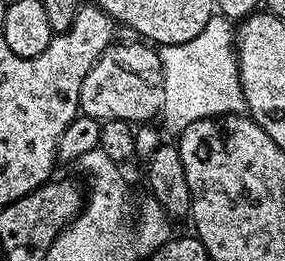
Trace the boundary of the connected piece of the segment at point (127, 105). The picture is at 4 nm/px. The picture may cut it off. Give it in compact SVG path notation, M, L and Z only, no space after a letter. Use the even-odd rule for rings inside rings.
M133 40L127 46L111 44L96 60L92 72L84 76L80 84L81 113L90 118L120 120L131 124L146 124L157 116L168 102L168 83L164 80L164 68L153 45Z

